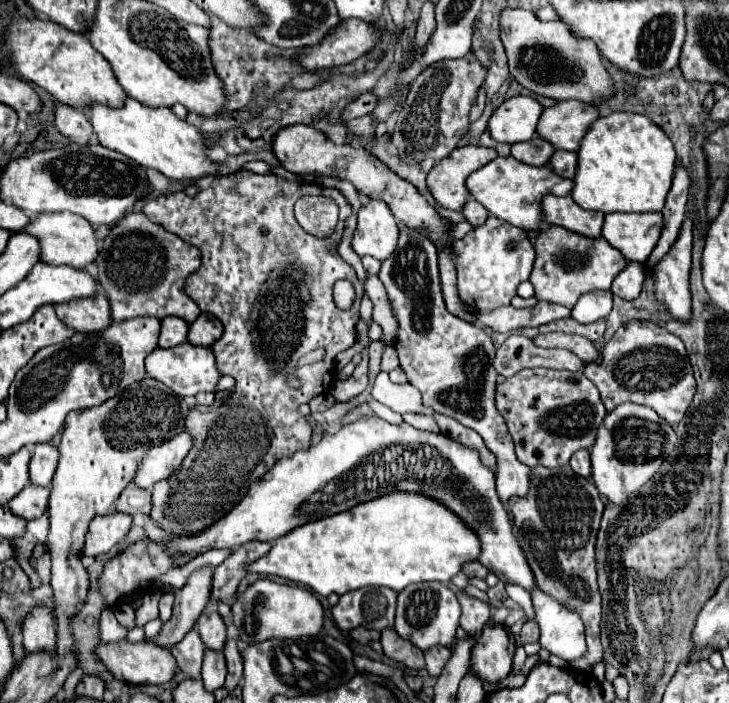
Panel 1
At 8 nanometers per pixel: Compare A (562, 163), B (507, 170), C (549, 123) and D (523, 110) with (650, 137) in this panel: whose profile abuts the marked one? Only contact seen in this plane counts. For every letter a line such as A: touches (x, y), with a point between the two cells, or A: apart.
A: touches (577, 165)
B: touches (572, 187)
C: touches (587, 131)
D: apart

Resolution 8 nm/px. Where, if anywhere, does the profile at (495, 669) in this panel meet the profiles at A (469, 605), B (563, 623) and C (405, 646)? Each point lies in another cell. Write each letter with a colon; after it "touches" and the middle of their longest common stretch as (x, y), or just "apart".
A: touches (481, 630)
B: apart
C: apart

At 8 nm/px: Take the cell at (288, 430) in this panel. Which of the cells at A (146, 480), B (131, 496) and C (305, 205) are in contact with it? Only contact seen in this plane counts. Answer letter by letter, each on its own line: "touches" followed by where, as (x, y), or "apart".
A: touches (186, 454)
B: touches (150, 501)
C: touches (302, 226)

